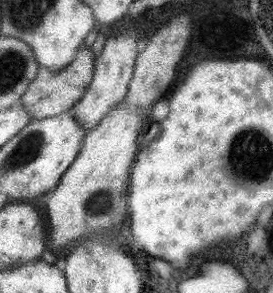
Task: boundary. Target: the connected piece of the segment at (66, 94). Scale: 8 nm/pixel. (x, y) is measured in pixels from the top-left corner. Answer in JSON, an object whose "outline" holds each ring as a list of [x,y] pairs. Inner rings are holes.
{"outline":[[[84,43],[79,48],[77,55],[75,55],[75,59],[68,63],[64,69],[49,71],[41,65],[36,78],[27,86],[21,99],[22,104],[28,109],[32,117],[31,121],[53,117],[70,109],[74,103],[77,103],[83,97],[93,79],[93,72],[93,52]]]}

